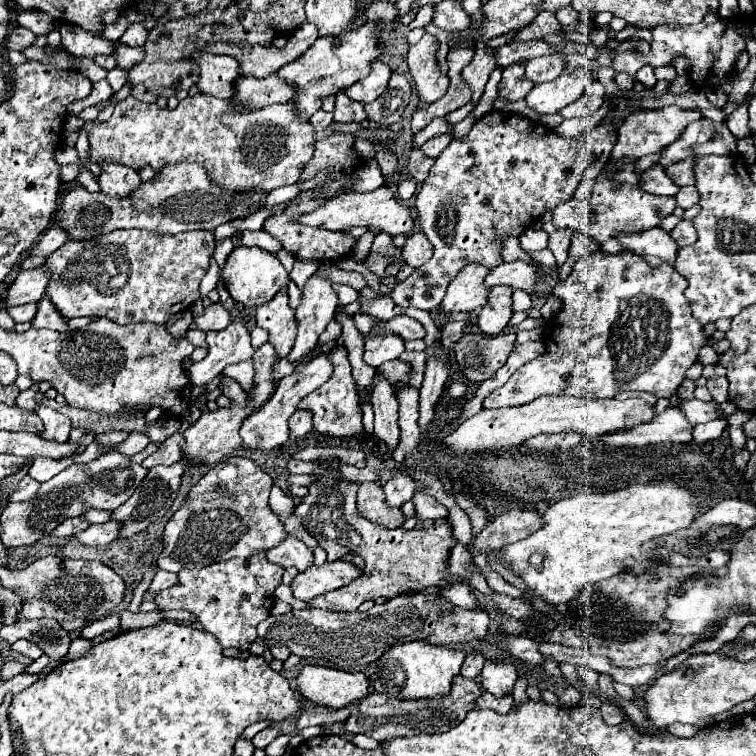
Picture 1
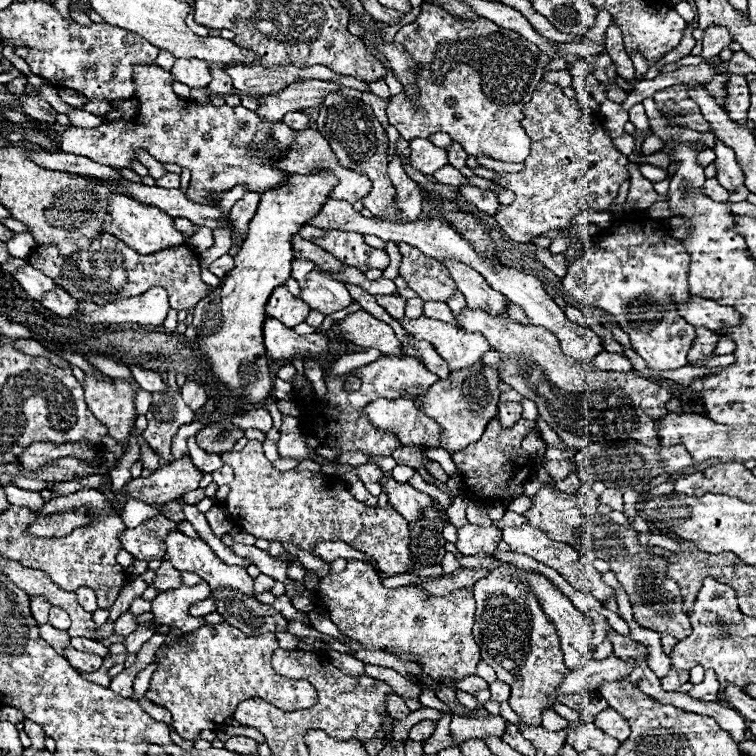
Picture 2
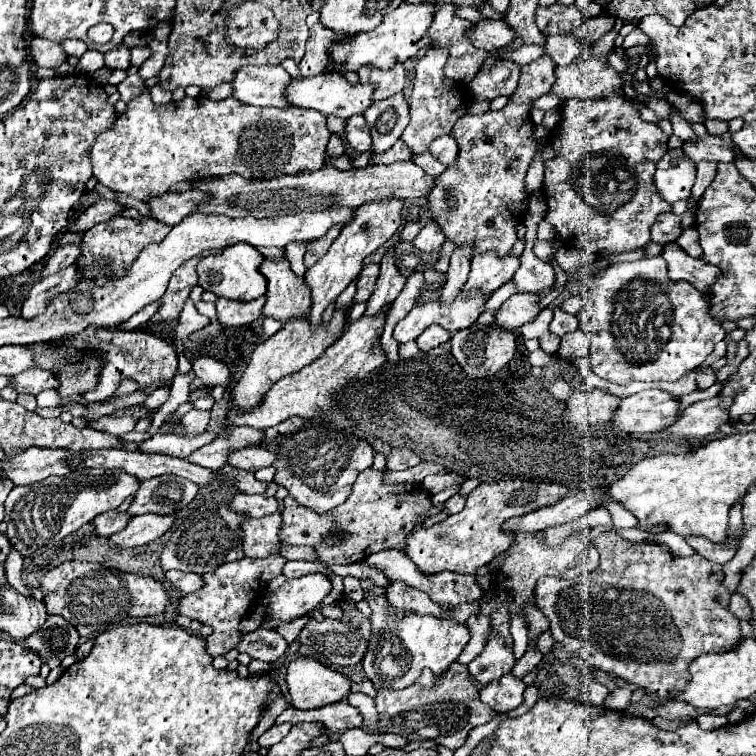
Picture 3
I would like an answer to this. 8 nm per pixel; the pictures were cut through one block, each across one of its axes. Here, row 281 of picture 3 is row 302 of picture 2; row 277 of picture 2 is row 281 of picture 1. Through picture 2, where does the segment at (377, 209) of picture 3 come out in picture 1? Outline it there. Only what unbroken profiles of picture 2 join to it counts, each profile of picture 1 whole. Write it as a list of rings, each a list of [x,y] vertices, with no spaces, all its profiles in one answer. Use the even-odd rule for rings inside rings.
[[[310,276],[302,290],[302,304],[296,308],[298,334],[292,352],[288,354],[290,362],[302,360],[310,354],[318,342],[318,336],[334,320],[338,308],[338,298],[332,290],[332,282],[320,276]]]

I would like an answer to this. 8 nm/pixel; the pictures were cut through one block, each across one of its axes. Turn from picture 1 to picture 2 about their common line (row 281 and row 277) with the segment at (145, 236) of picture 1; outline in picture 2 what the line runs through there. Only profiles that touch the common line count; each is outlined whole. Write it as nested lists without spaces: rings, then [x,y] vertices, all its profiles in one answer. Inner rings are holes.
[[[100,234],[90,250],[60,256],[56,246],[38,246],[28,256],[28,264],[50,276],[56,286],[62,286],[76,300],[106,304],[112,300],[124,300],[144,294],[150,286],[162,286],[168,290],[170,306],[174,310],[192,310],[208,292],[208,284],[200,280],[200,262],[196,252],[186,246],[160,250],[158,254],[138,254],[112,234]]]

